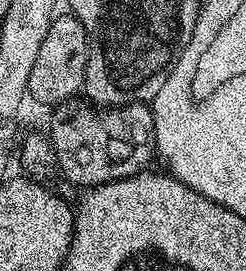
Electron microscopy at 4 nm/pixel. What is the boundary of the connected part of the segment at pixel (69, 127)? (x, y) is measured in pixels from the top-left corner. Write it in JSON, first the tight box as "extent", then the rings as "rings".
{"extent":[49,103,156,190],"rings":[[[72,103],[64,107],[59,117],[51,124],[49,141],[54,152],[54,163],[63,171],[63,176],[71,184],[76,184],[79,190],[90,190],[98,184],[108,184],[126,176],[135,176],[144,171],[152,159],[156,159],[155,131],[153,130],[153,114],[146,103],[126,104],[123,108],[100,110],[86,103]]]}

